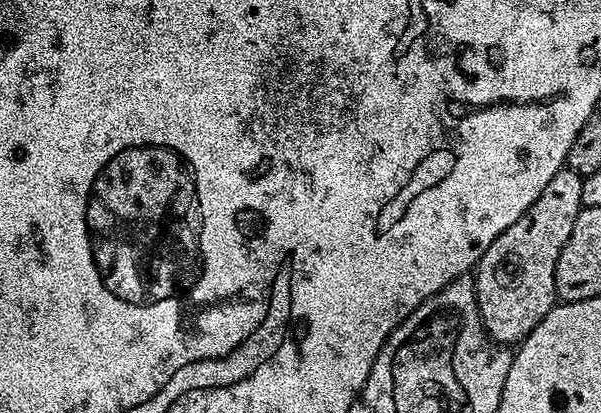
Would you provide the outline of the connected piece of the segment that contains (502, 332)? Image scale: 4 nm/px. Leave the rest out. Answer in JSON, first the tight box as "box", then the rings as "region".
{"box":[473,166,584,346],"region":[[[564,166],[559,169],[553,178],[549,178],[549,186],[541,190],[541,198],[529,206],[529,210],[509,230],[505,230],[485,250],[485,254],[473,269],[473,279],[475,282],[475,293],[477,294],[477,306],[483,319],[483,325],[492,340],[497,344],[508,346],[518,345],[530,334],[549,314],[549,310],[557,303],[555,295],[555,271],[557,270],[557,258],[561,258],[561,246],[569,238],[569,233],[573,230],[573,222],[577,219],[579,209],[584,207],[581,198],[583,189],[583,177]]]}

